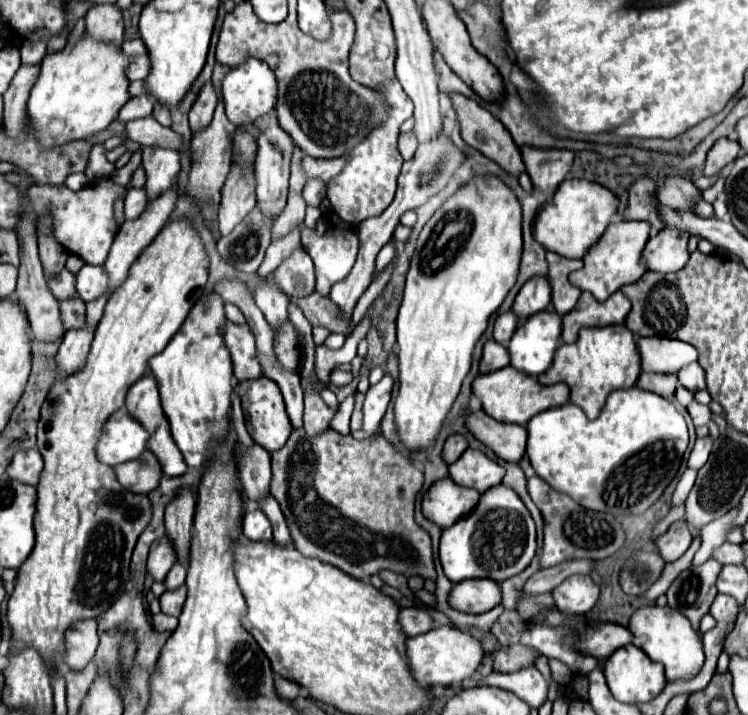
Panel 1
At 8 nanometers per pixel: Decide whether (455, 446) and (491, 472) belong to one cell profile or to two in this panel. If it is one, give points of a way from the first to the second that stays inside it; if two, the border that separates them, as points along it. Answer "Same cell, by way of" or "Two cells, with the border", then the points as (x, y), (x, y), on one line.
Two cells, with the border (449, 465), (454, 464), (461, 457), (461, 454), (463, 454), (463, 452), (467, 450), (468, 447)

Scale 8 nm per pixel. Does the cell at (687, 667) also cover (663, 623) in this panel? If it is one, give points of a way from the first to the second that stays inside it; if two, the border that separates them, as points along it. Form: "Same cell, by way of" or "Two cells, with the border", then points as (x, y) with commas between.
Same cell, by way of (665, 635)

